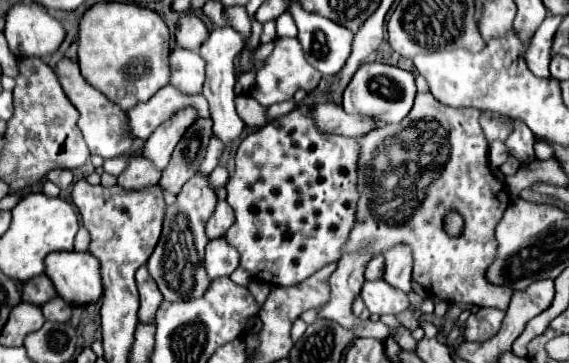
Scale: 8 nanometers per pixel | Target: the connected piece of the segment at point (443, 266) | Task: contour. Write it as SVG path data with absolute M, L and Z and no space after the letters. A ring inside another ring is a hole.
M418 93L412 111L398 125L378 127L358 139L358 193L356 223L350 231L342 253L356 253L368 249L372 255L384 255L396 245L406 245L414 257L412 281L424 287L428 295L434 295L446 303L496 307L506 309L510 303L510 289L488 285L484 269L492 263L496 251L494 227L498 225L510 199L504 183L500 183L488 171L488 143L478 123L478 109L452 109L440 105L430 93ZM456 209L464 217L464 231L458 239L450 239L442 229L444 213Z

